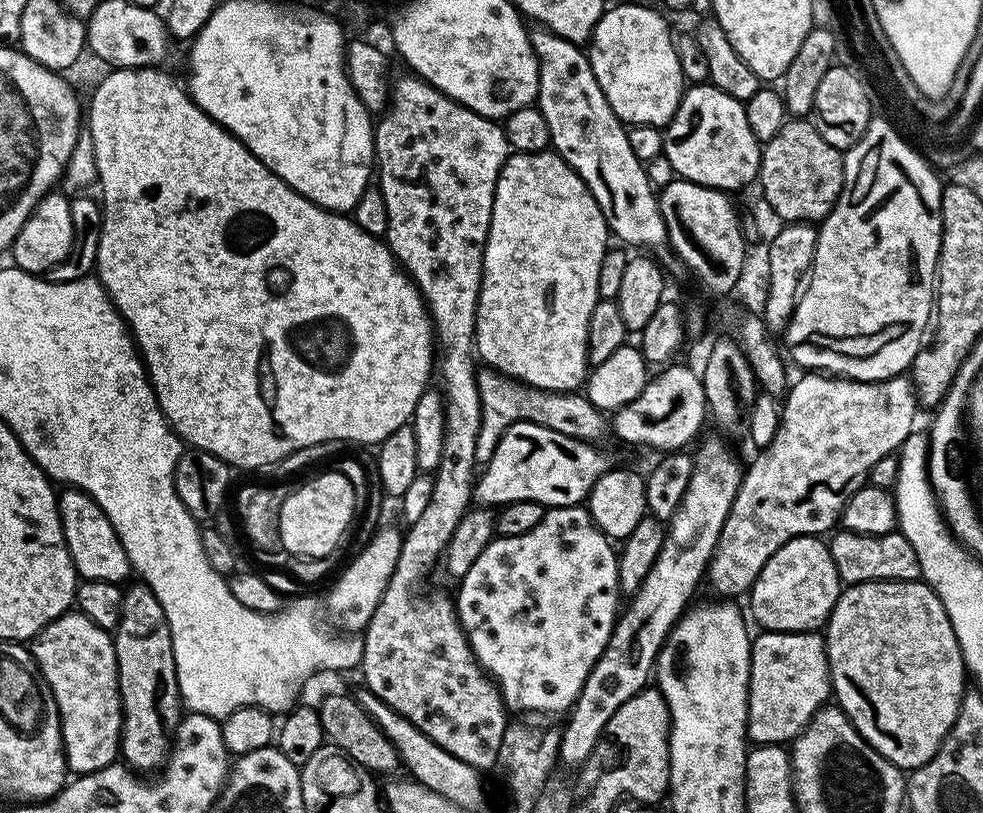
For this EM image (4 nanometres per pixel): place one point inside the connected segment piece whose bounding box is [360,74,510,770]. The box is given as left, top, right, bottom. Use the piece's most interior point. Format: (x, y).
(438, 161)

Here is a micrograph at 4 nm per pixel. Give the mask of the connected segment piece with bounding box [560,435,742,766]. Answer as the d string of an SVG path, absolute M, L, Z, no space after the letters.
M719 435L706 436L699 441L700 449L694 452L688 488L672 518L667 521L662 550L658 550L650 574L642 578L642 586L631 593L629 600L632 601L629 604L627 601L617 615L610 642L606 650L602 650L602 658L598 658L594 670L590 670L586 686L582 686L576 703L567 713L568 725L562 728L560 737L560 760L563 763L583 765L606 730L606 722L610 722L610 718L614 718L634 694L649 687L660 648L668 640L677 620L693 603L696 587L705 579L708 563L712 561L722 526L730 514L742 479L742 464L740 468L735 454L723 444L725 441Z

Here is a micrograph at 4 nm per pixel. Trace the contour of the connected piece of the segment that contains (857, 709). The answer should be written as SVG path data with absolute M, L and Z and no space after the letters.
M923 579L871 580L845 587L828 616L824 646L828 649L831 695L864 741L901 770L928 764L960 717L960 697L966 691L964 655L932 587Z

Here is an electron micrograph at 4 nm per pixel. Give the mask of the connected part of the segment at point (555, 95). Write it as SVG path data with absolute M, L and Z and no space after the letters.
M533 27L530 35L532 52L540 63L538 107L546 118L546 126L550 126L551 147L578 173L590 194L594 194L594 202L598 202L602 210L609 233L615 239L617 236L621 245L633 244L636 250L665 247L668 244L668 231L662 218L657 189L652 189L648 181L645 161L640 160L634 150L630 150L628 128L623 120L616 117L610 102L606 102L606 94L602 94L602 86L598 86L598 78L594 78L587 51L566 38L558 38L558 34L549 32L547 28Z

